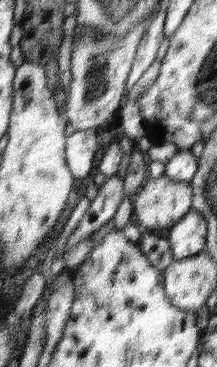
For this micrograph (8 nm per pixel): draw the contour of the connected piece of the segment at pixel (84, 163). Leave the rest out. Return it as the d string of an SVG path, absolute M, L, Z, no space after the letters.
M76 130L68 137L68 168L79 179L87 177L91 171L93 157L99 147L97 134L95 130Z

